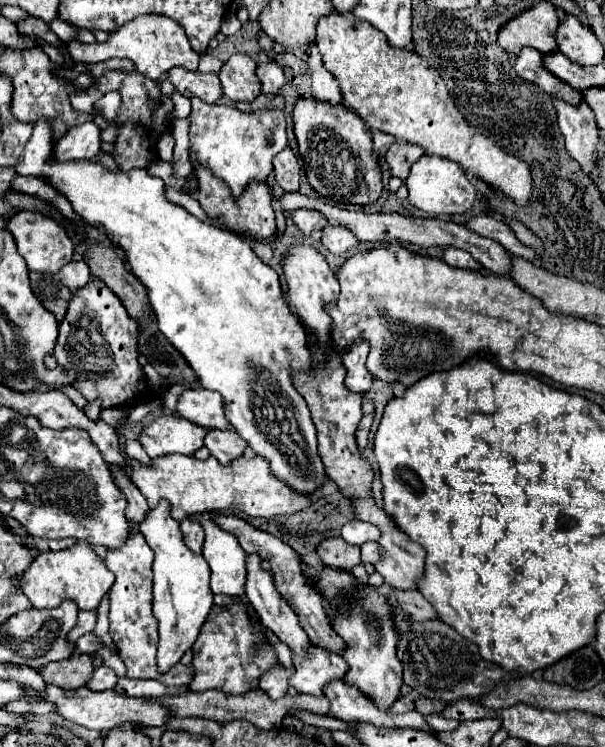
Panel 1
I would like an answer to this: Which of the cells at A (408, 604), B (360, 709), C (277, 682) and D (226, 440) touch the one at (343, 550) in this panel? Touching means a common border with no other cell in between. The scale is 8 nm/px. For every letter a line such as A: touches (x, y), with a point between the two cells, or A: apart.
A: apart
B: apart
C: apart
D: apart

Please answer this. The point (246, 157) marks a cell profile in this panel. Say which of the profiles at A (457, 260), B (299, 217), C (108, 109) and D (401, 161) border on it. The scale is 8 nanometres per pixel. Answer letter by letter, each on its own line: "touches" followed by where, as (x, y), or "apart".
A: apart
B: apart
C: apart
D: apart

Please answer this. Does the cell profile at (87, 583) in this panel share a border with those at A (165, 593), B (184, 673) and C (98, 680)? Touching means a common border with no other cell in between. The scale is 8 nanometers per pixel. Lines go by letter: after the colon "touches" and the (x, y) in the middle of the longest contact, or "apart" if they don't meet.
A: apart
B: touches (112, 572)
C: apart

